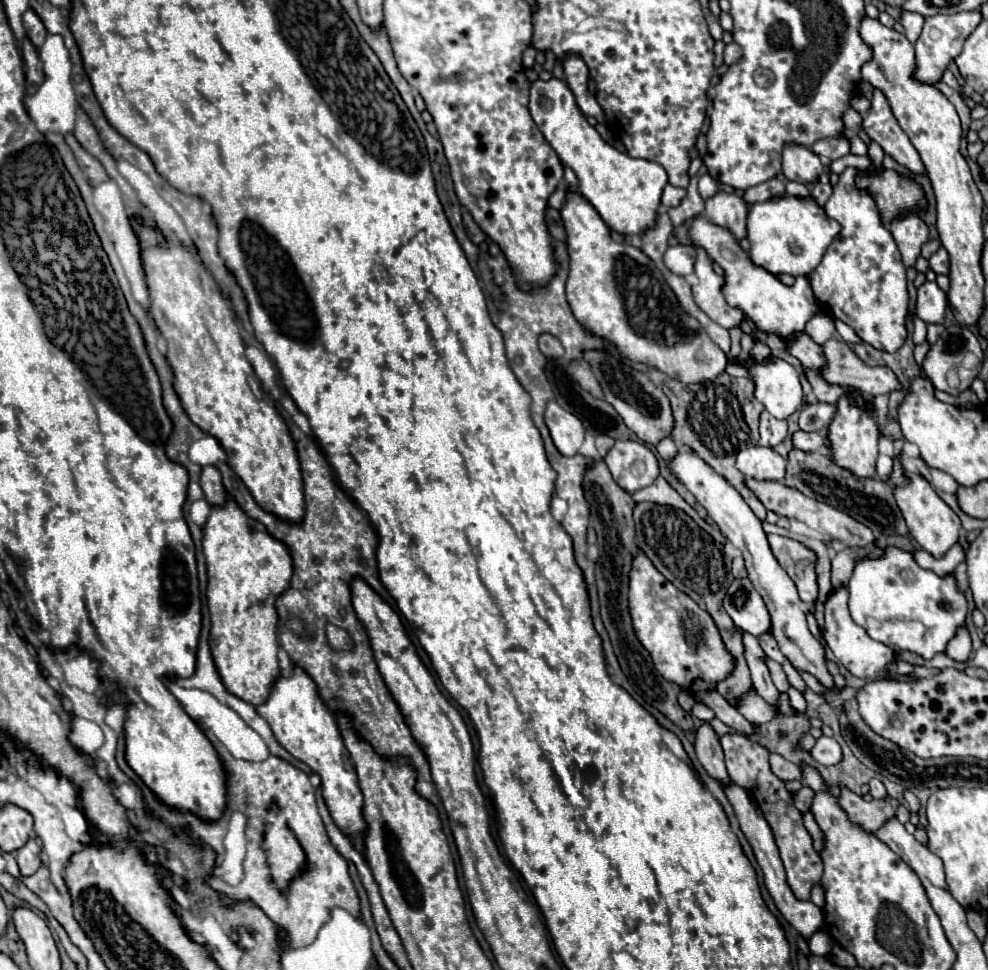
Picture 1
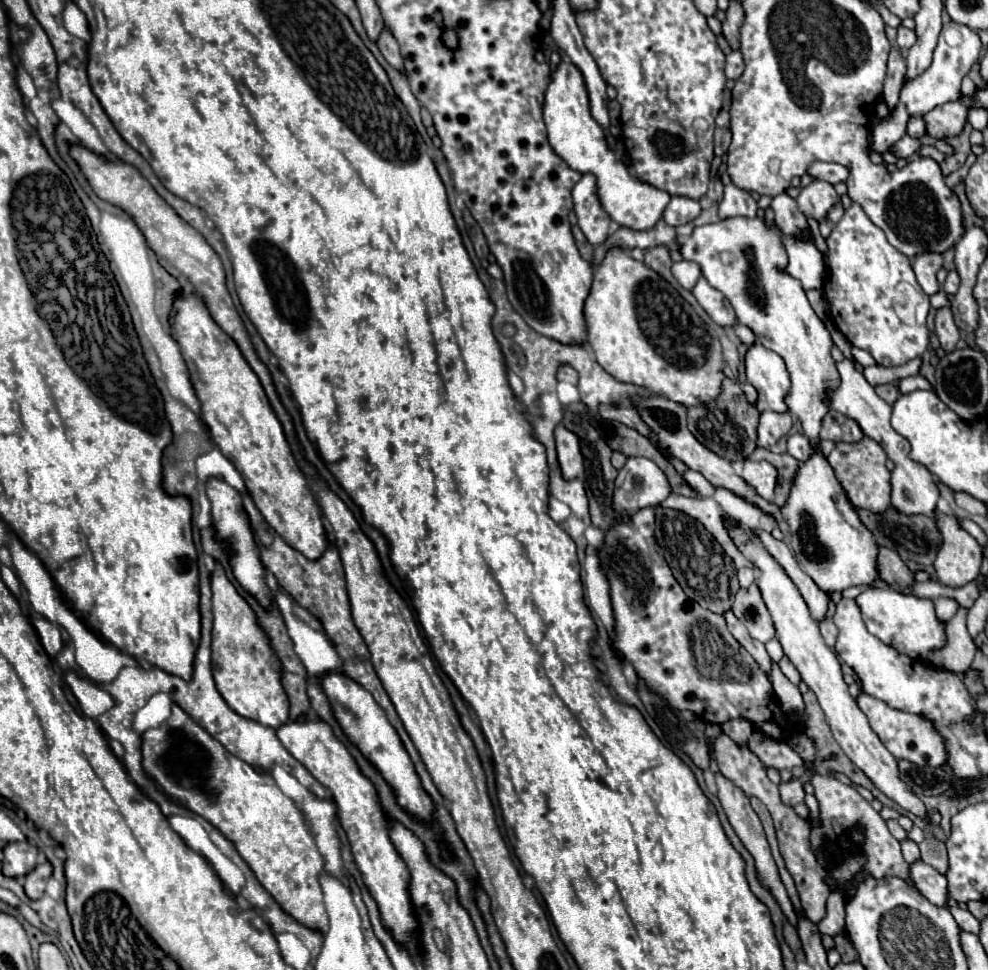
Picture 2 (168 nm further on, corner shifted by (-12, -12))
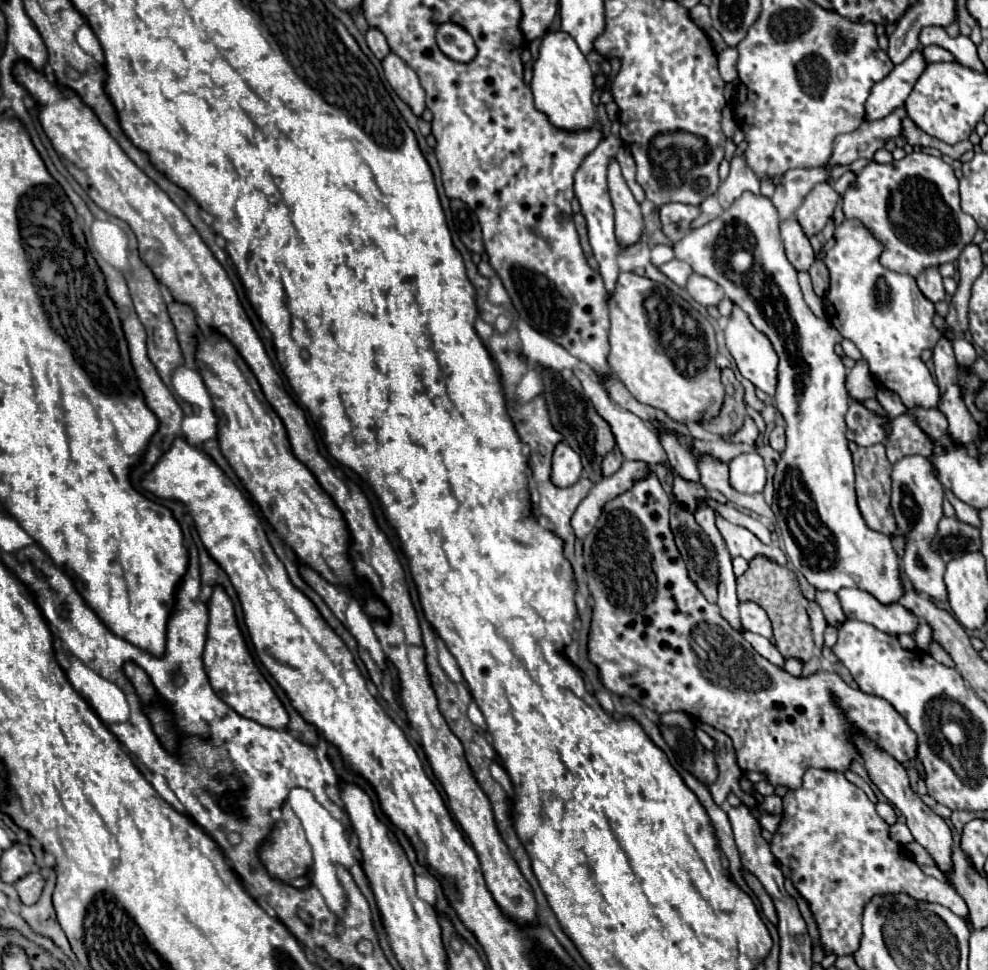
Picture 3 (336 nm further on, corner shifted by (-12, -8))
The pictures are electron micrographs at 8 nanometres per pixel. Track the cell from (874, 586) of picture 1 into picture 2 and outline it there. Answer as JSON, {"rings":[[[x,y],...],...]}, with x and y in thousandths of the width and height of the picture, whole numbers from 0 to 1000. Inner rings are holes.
{"rings":[[[876,607],[865,615],[865,622],[871,628],[880,653],[884,653],[910,673],[916,673],[924,679],[936,679],[940,671],[956,665],[956,644],[948,640],[944,622],[940,618],[912,613],[904,607]]]}

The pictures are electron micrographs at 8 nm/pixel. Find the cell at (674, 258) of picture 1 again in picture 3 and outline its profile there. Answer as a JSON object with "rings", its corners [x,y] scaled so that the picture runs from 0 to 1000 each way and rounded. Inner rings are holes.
{"rings":[[[681,267],[681,269],[673,271],[673,273],[669,273],[667,277],[669,277],[669,279],[671,279],[671,281],[681,290],[681,292],[685,292],[687,296],[693,296],[697,284],[701,281],[699,273],[691,271],[691,269],[685,269],[685,267]]]}

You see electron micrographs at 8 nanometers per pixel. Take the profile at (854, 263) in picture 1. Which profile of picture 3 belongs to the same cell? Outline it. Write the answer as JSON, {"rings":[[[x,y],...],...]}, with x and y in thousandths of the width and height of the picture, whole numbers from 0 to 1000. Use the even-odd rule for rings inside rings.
{"rings":[[[855,226],[845,236],[843,244],[845,244],[845,253],[843,253],[843,257],[837,259],[837,267],[835,267],[835,273],[841,281],[841,296],[835,306],[837,329],[845,335],[845,339],[855,349],[861,349],[867,356],[873,370],[880,372],[880,382],[884,385],[888,395],[906,403],[912,409],[916,420],[920,420],[920,418],[946,420],[950,415],[952,405],[950,405],[950,399],[946,397],[940,380],[932,372],[932,362],[942,360],[952,347],[952,343],[944,335],[944,325],[946,325],[944,312],[932,302],[932,298],[928,296],[928,290],[922,284],[906,281],[902,277],[896,277],[890,271],[890,265],[896,255],[892,253],[892,248],[888,248],[888,244],[884,244],[884,240],[880,236],[876,236],[876,232],[871,228]]]}

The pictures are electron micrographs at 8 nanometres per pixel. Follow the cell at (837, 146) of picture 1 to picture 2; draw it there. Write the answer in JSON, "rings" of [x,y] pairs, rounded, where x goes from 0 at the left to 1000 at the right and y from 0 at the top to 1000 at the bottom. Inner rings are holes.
{"rings":[[[825,166],[823,170],[819,170],[817,178],[819,178],[823,185],[837,187],[837,189],[841,189],[841,191],[847,191],[847,189],[851,189],[851,187],[857,187],[857,180],[859,180],[859,176],[857,176],[853,170],[833,168],[833,166]]]}

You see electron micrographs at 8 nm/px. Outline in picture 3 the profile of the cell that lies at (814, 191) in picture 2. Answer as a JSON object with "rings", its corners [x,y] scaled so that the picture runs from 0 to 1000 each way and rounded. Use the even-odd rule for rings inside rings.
{"rings":[[[829,189],[817,199],[811,213],[805,218],[817,244],[827,242],[835,234],[835,230],[843,224],[847,207],[849,199],[839,189]]]}

